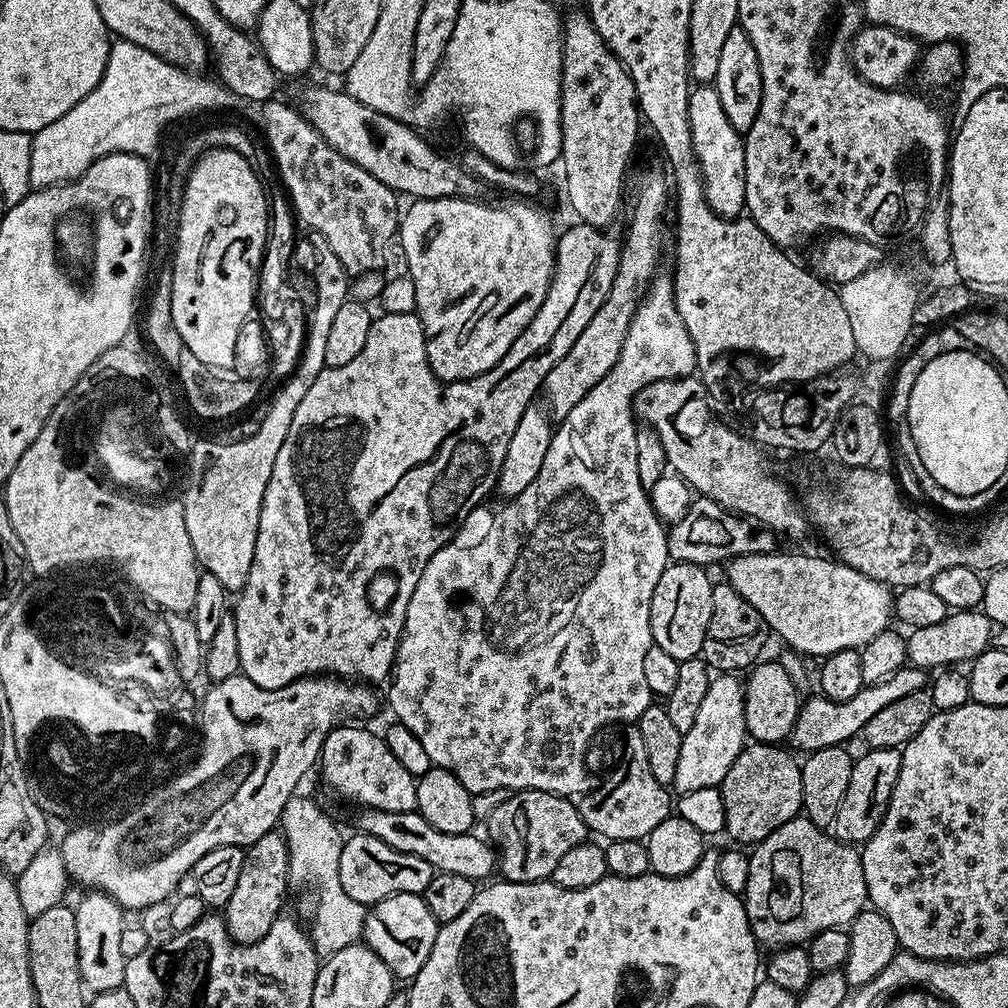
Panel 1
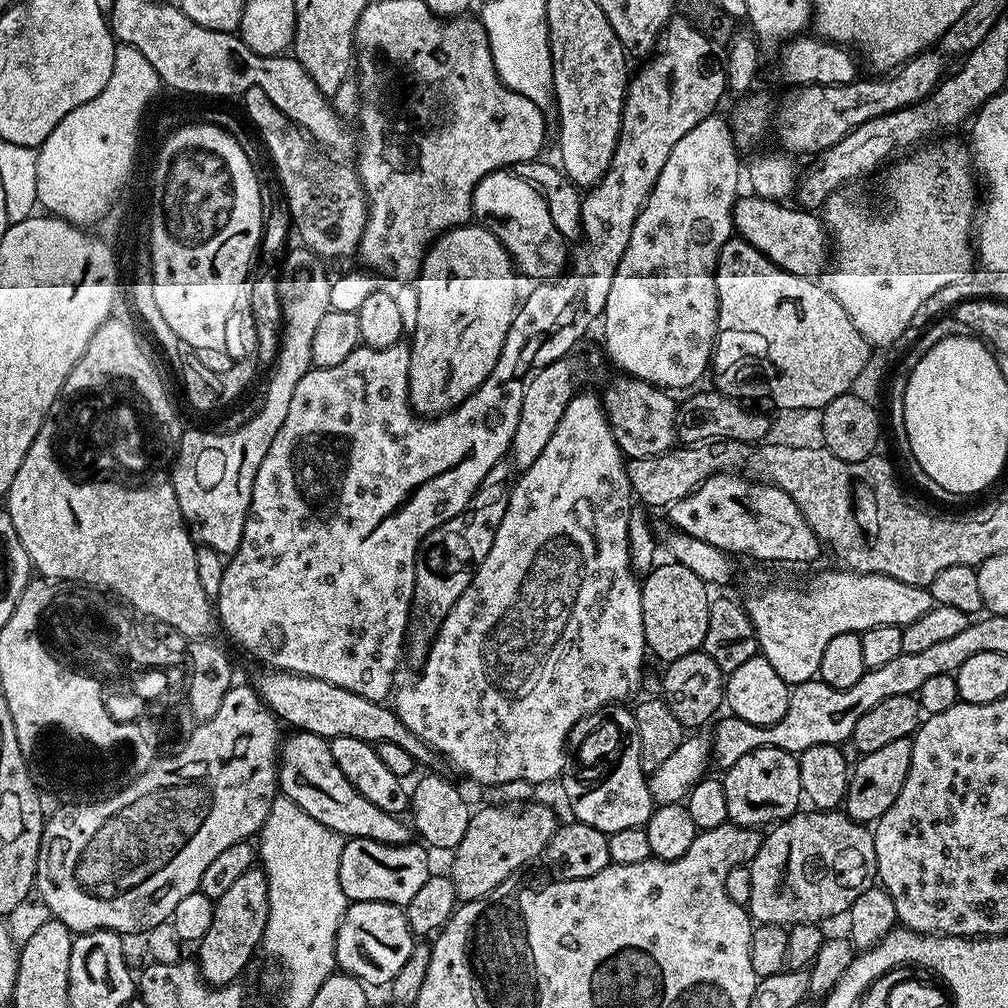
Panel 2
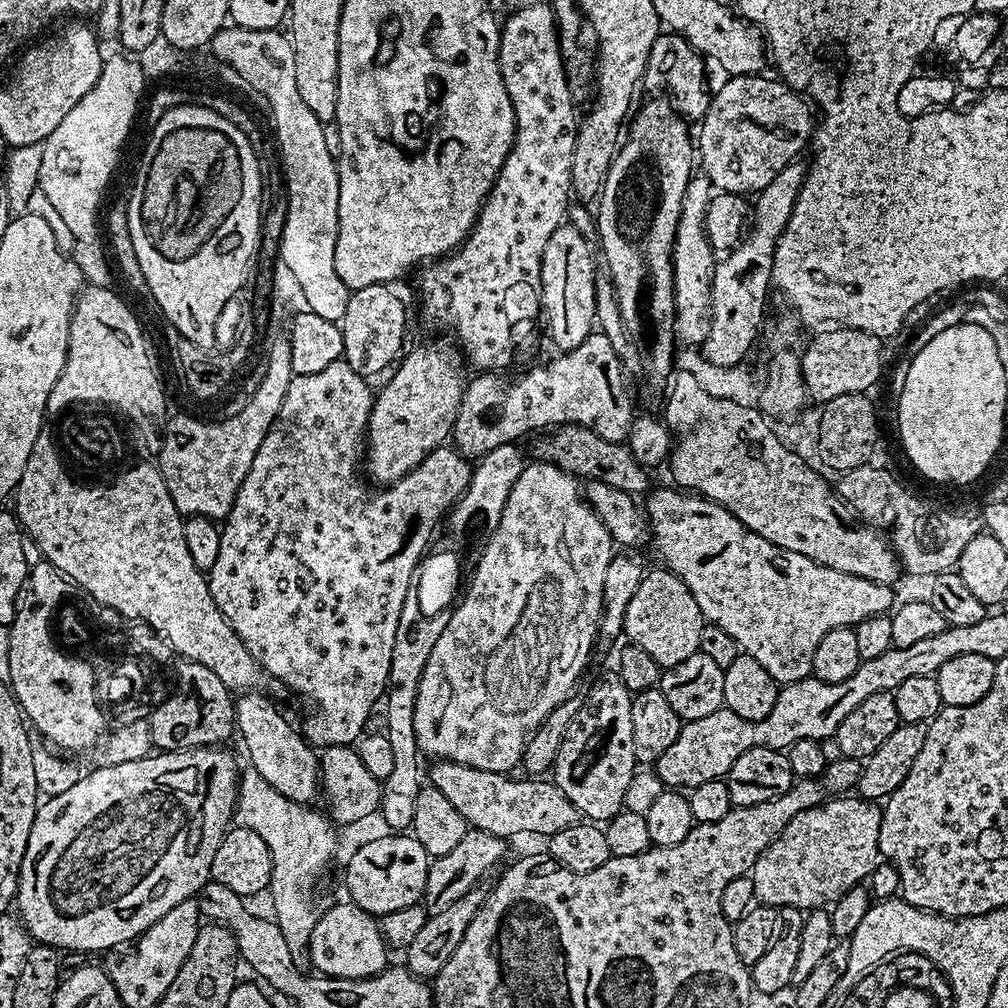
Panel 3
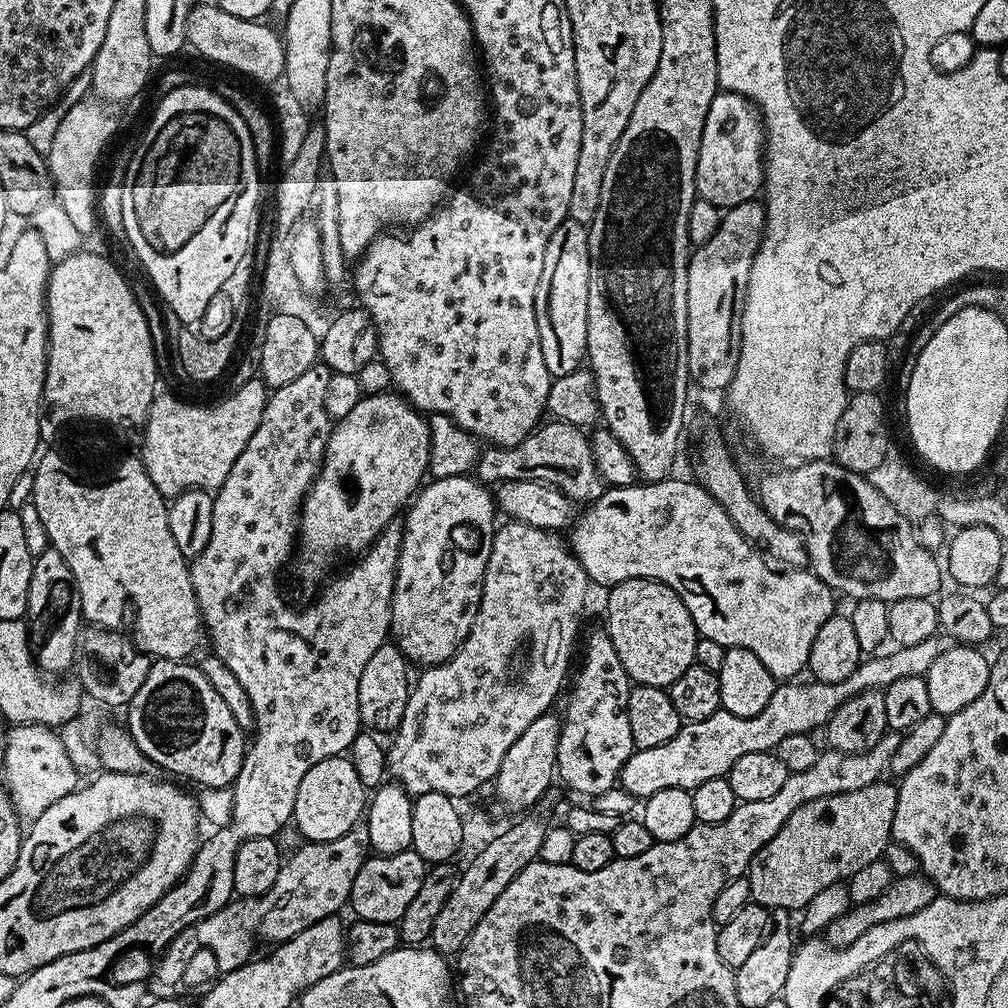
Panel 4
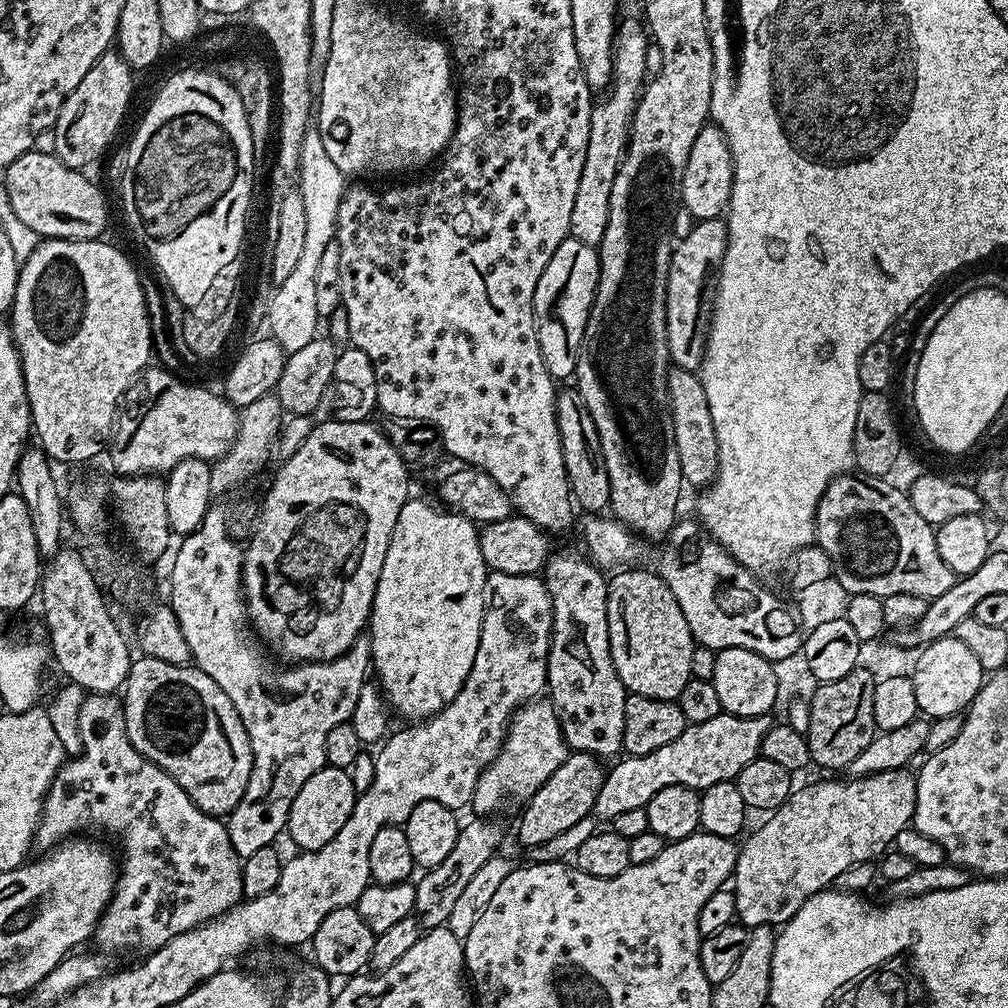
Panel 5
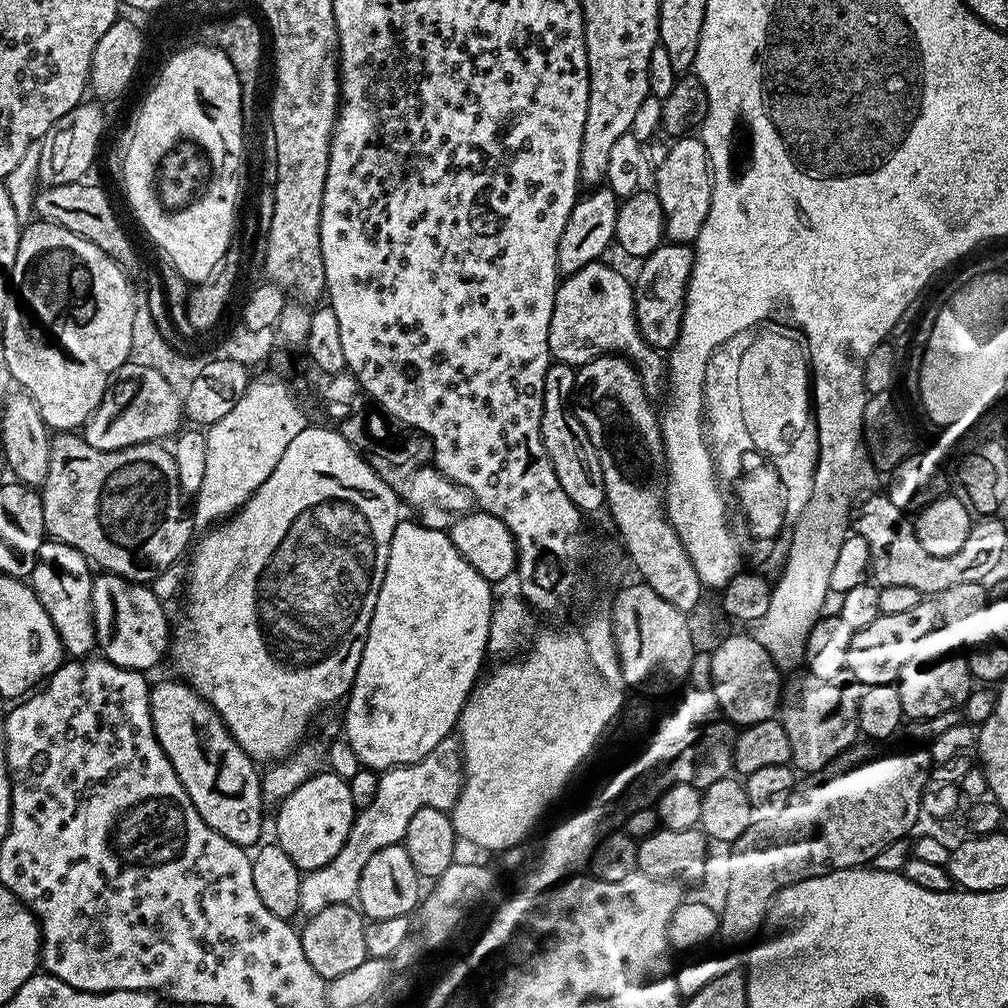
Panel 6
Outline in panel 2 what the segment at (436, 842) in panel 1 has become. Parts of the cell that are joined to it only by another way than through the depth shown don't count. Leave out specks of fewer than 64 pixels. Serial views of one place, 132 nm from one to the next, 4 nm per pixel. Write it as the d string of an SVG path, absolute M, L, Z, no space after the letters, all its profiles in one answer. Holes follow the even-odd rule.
M299 730L291 735L278 748L278 788L284 798L296 803L315 821L343 838L373 840L383 844L413 843L413 829L407 823L404 825L397 813L382 810L374 806L374 802L366 802L366 798L354 790L346 774L338 770L338 762L334 762L329 741L323 740L318 734Z

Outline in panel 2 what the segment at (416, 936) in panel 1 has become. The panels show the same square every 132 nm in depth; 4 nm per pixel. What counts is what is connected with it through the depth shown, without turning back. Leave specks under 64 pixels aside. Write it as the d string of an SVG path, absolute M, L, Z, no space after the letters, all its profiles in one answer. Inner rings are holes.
M373 900L349 903L344 920L338 926L336 967L343 975L353 976L365 986L391 985L394 974L406 966L414 947L407 911L401 905Z

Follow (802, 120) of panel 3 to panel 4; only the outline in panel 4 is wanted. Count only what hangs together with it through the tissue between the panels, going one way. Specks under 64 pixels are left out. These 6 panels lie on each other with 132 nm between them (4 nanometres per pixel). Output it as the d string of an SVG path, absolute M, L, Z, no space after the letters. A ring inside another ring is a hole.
M717 91L702 126L702 142L696 163L696 194L719 210L727 210L747 200L757 199L764 182L764 130L755 107L737 92Z

